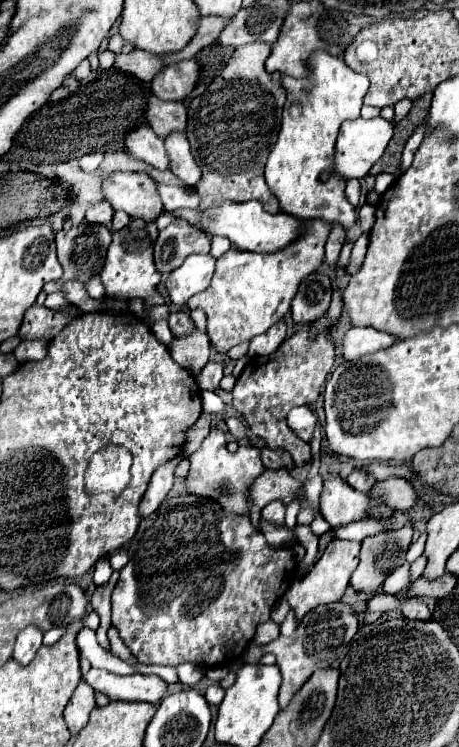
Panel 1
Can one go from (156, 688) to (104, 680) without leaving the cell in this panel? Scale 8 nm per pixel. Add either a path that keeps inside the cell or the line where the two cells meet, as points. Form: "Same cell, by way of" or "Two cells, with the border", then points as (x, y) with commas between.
Same cell, by way of (149, 696)

